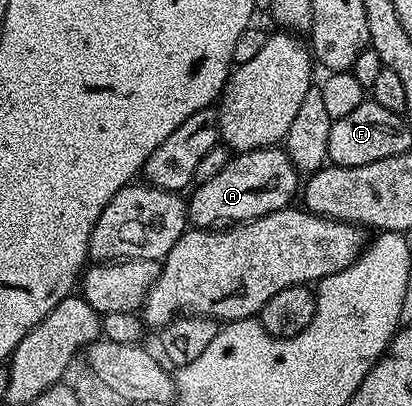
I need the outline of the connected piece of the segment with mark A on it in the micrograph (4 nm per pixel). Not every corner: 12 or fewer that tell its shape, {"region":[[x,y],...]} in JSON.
{"region":[[279,145],[229,157],[187,199],[196,228],[253,222],[297,197]]}

